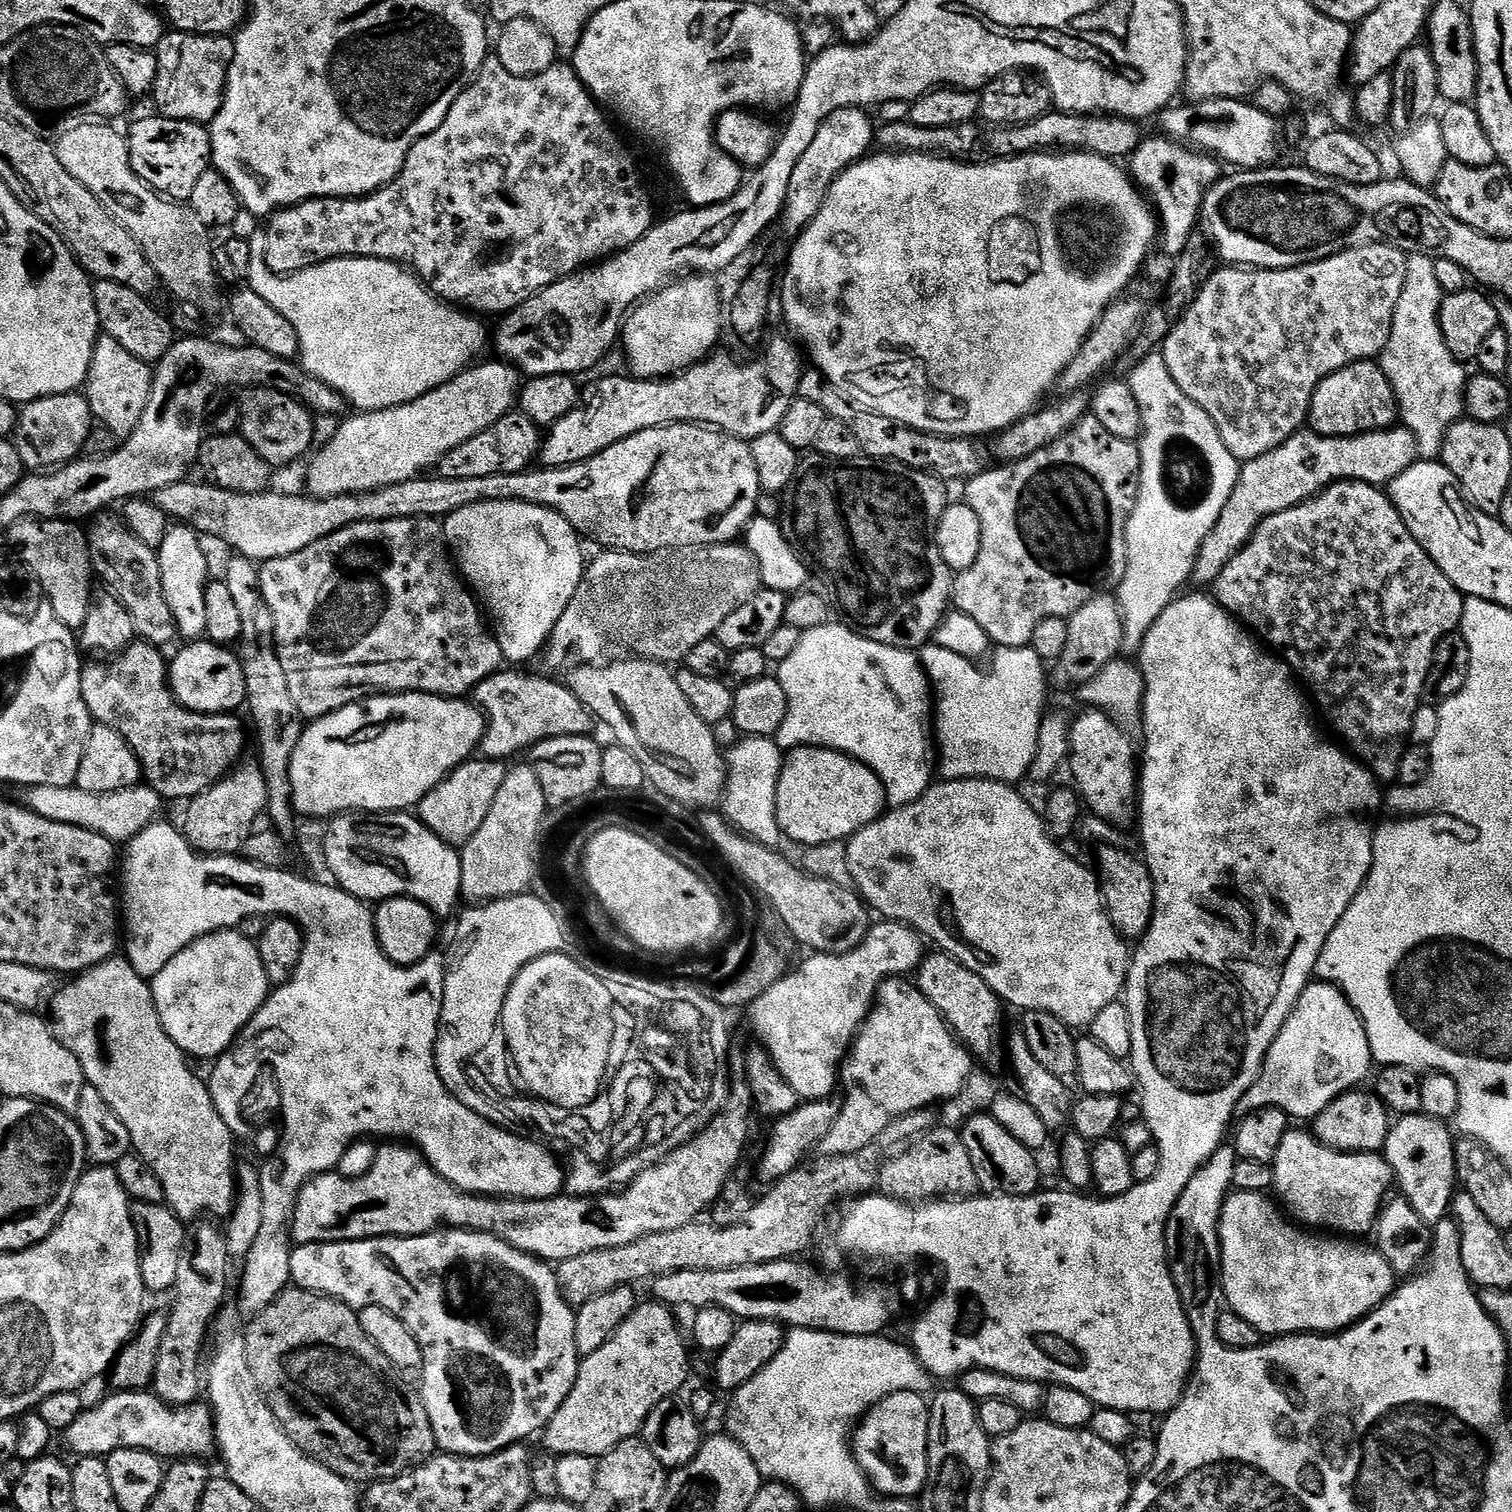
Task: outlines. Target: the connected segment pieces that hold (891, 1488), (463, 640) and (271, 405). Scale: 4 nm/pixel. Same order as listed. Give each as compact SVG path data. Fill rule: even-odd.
M919 1392L890 1394L864 1415L852 1438L852 1451L869 1484L884 1498L919 1497L928 1481L928 1414L930 1404Z
M402 518L386 522L358 522L322 538L320 543L314 546L306 546L306 550L298 550L298 554L286 554L286 558L265 560L259 565L259 569L262 598L266 598L270 614L274 614L276 653L282 662L282 670L286 673L290 695L294 697L294 702L304 715L305 721L321 720L323 716L334 714L348 704L355 704L358 700L377 694L425 692L431 696L464 698L486 678L501 671L505 663L495 631L490 627L477 597L462 579L448 546L444 543L443 527L436 520Z
M250 388L240 396L239 435L244 436L246 442L250 442L250 446L254 446L254 450L258 450L258 454L262 454L264 461L274 470L280 470L295 460L303 461L313 451L316 424L312 420L315 420L313 413L305 404L278 390Z

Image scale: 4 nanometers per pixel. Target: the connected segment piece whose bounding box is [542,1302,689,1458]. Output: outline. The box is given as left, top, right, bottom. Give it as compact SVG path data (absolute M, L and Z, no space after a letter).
M644 1302L637 1303L636 1309L634 1311L632 1311L632 1313L630 1314L630 1318L626 1318L626 1322L622 1322L622 1326L619 1328L619 1330L617 1330L616 1333L613 1334L613 1336L610 1339L608 1339L608 1341L606 1342L606 1346L602 1346L602 1350L594 1350L594 1354L590 1354L589 1356L583 1357L583 1359L581 1359L580 1369L578 1370L578 1378L574 1382L574 1386L570 1390L570 1394L566 1398L566 1402L562 1402L562 1406L558 1406L558 1414L554 1414L554 1418L551 1420L551 1422L548 1423L548 1425L546 1425L546 1427L544 1427L544 1430L542 1433L542 1439L544 1439L544 1444L546 1447L548 1447L545 1449L547 1449L547 1451L549 1453L551 1453L551 1455L553 1455L557 1458L559 1458L561 1456L565 1456L566 1454L586 1454L587 1456L595 1456L597 1458L605 1456L605 1454L607 1452L609 1452L610 1450L614 1450L614 1446L618 1446L624 1440L631 1440L633 1438L639 1437L641 1435L641 1433L643 1433L644 1423L646 1422L646 1418L650 1414L650 1410L654 1410L654 1406L658 1402L662 1402L666 1398L670 1398L671 1396L677 1395L677 1393L679 1393L681 1391L679 1388L682 1387L683 1384L687 1382L687 1380L688 1380L688 1344L689 1344L689 1341L686 1339L686 1336L685 1336L686 1341L684 1341L684 1336L682 1333L680 1333L680 1324L678 1321L676 1321L677 1313L675 1311L673 1311L673 1309L671 1307L669 1307L669 1305L667 1305L667 1304L661 1304L659 1302L651 1302L651 1303L652 1304L644 1304Z

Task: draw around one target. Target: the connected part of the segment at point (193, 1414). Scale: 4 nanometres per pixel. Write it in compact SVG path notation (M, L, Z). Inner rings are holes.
M116 1390L111 1394L113 1396L106 1397L101 1404L85 1407L83 1414L63 1429L64 1444L73 1452L73 1457L106 1458L114 1454L114 1450L127 1448L146 1450L161 1458L209 1458L217 1455L216 1421L207 1403L168 1404L152 1390Z

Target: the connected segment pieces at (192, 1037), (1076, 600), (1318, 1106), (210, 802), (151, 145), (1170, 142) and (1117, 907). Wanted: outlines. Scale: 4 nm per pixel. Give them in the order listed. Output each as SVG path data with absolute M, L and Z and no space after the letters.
M217 930L198 938L182 954L174 954L160 973L150 981L154 1006L162 1026L170 1038L184 1052L185 1057L201 1056L211 1061L228 1051L236 1042L241 1030L250 1023L254 1014L264 1005L270 995L270 985L266 978L266 966L262 966L260 950L255 939L247 940L240 930Z
M1091 414L1083 416L1078 426L1074 426L1074 430L1058 438L1058 442L1050 442L1050 446L1038 450L1038 454L1030 454L1030 458L1022 458L1013 464L989 467L967 481L963 488L963 499L972 507L974 514L978 514L978 520L982 522L982 550L978 550L978 562L974 562L970 570L955 573L952 581L952 598L955 611L974 618L975 622L985 630L993 645L1029 647L1038 622L1055 616L1065 618L1072 616L1096 596L1107 593L1109 590L1119 589L1128 565L1128 547L1126 546L1128 519L1140 493L1140 449L1133 441L1114 438L1114 434L1110 434L1110 430L1106 430L1106 426L1098 422L1098 418L1094 418Z
M1309 983L1298 998L1294 1010L1286 1018L1278 1038L1274 1038L1264 1065L1260 1067L1258 1078L1240 1099L1239 1115L1245 1116L1263 1108L1281 1108L1289 1117L1296 1119L1297 1116L1300 1120L1315 1121L1316 1116L1322 1114L1322 1110L1326 1110L1330 1102L1334 1102L1334 1098L1338 1098L1353 1086L1363 1085L1360 1083L1367 1078L1368 1071L1370 1076L1373 1068L1372 1046L1366 1026L1351 1001L1344 996L1344 991L1334 984Z
M241 763L223 776L214 786L187 801L182 831L198 852L217 856L235 856L252 833L257 831L256 819L268 810L267 778L259 763Z
M159 114L151 115L142 117L132 129L127 129L126 139L132 169L136 171L138 178L145 180L161 196L177 202L187 202L190 194L194 194L198 178L202 178L202 174L206 174L211 165L212 133L205 125L195 124L193 120L175 120Z
M1157 134L1157 136L1150 137L1149 140L1148 137L1141 139L1140 144L1132 152L1132 155L1130 157L1130 163L1132 163L1132 168L1130 167L1130 175L1133 181L1139 182L1142 185L1142 188L1143 188L1142 183L1144 183L1145 189L1143 188L1143 191L1147 193L1149 197L1151 197L1150 195L1152 195L1153 198L1156 199L1156 204L1158 207L1160 207L1161 214L1164 215L1164 224L1162 220L1162 248L1164 244L1165 254L1168 255L1169 258L1175 258L1179 256L1180 253L1183 252L1185 248L1188 247L1190 241L1193 239L1192 231L1195 230L1196 224L1198 228L1198 221L1201 219L1202 216L1202 209L1204 206L1204 196L1208 193L1208 191L1212 189L1212 187L1214 187L1216 181L1219 180L1222 175L1222 169L1220 169L1220 167L1222 167L1221 161L1217 159L1215 155L1209 154L1207 151L1197 150L1195 147L1192 146L1185 146L1183 143L1177 142L1163 134Z
M1100 848L1096 852L1094 868L1100 879L1100 889L1104 892L1104 902L1108 905L1112 924L1125 941L1143 940L1156 909L1154 878L1150 874L1148 865L1137 853L1135 856L1124 848Z

